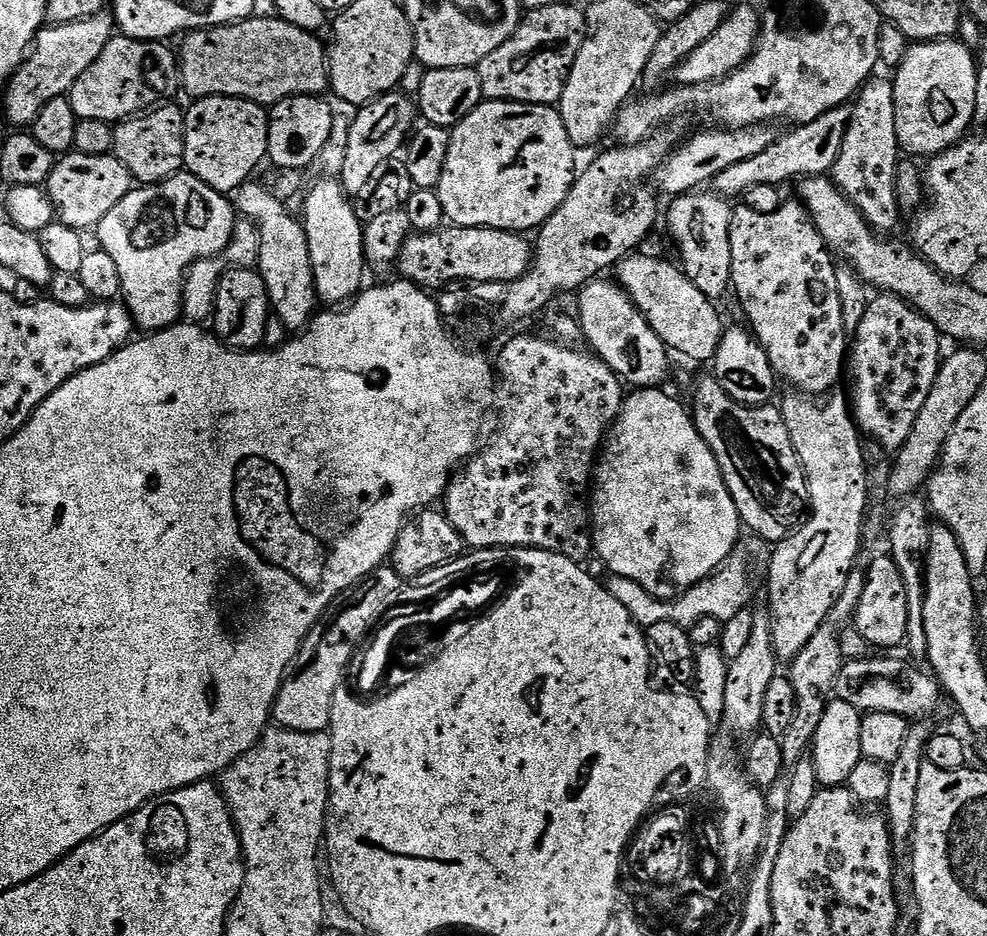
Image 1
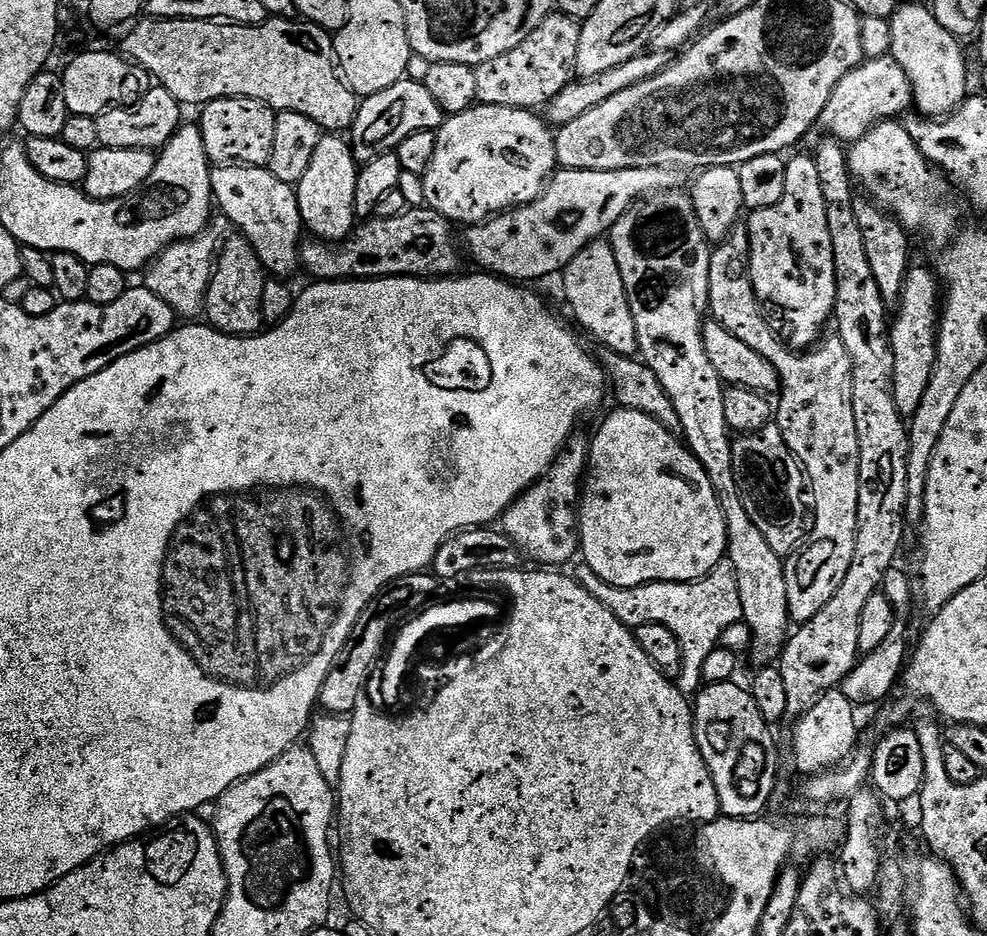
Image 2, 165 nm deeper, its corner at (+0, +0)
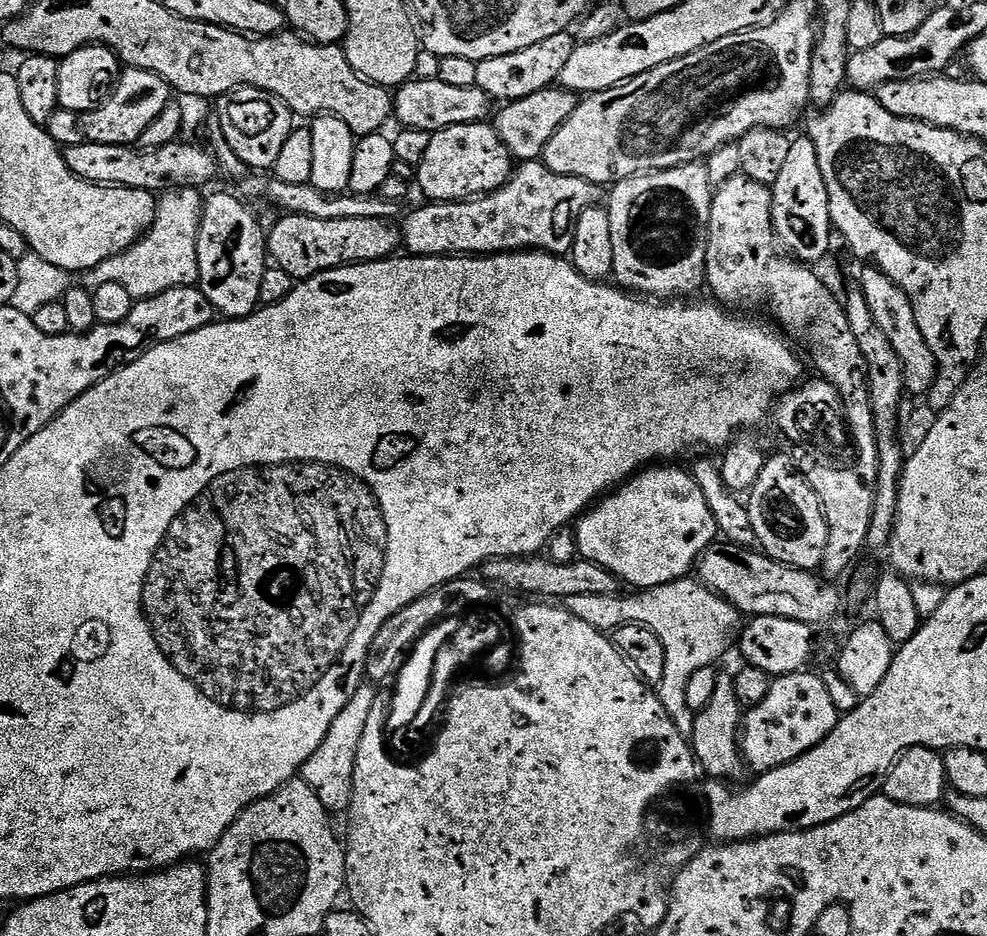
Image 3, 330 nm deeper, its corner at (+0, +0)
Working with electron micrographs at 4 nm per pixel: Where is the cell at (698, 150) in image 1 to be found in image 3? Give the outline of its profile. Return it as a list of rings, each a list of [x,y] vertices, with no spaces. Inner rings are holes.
[[[525,160],[513,171],[508,183],[497,192],[477,196],[470,200],[446,200],[424,202],[408,217],[403,217],[402,248],[410,256],[494,256],[502,252],[535,250],[548,252],[551,256],[567,257],[572,251],[574,226],[582,210],[597,203],[602,188],[582,178],[559,176],[548,169],[540,160]]]

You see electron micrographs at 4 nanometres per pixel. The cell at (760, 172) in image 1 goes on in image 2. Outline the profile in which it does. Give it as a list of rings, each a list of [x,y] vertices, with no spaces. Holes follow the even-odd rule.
[[[891,55],[877,60],[865,60],[863,64],[850,70],[850,74],[846,74],[846,78],[838,82],[838,86],[834,86],[834,94],[830,94],[826,110],[822,110],[818,128],[833,140],[855,142],[885,120],[903,117],[913,104],[910,78],[906,78],[906,70],[902,70],[902,66],[898,66]]]

